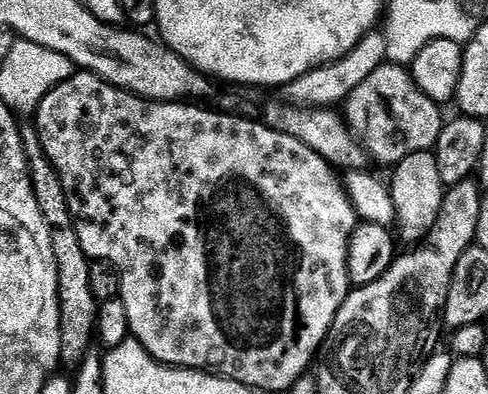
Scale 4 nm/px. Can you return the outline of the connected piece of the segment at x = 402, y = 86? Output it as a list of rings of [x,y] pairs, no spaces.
[[[380,65],[344,101],[344,118],[371,157],[382,164],[399,164],[408,154],[429,152],[440,138],[443,109],[420,90],[413,75],[403,65]]]

